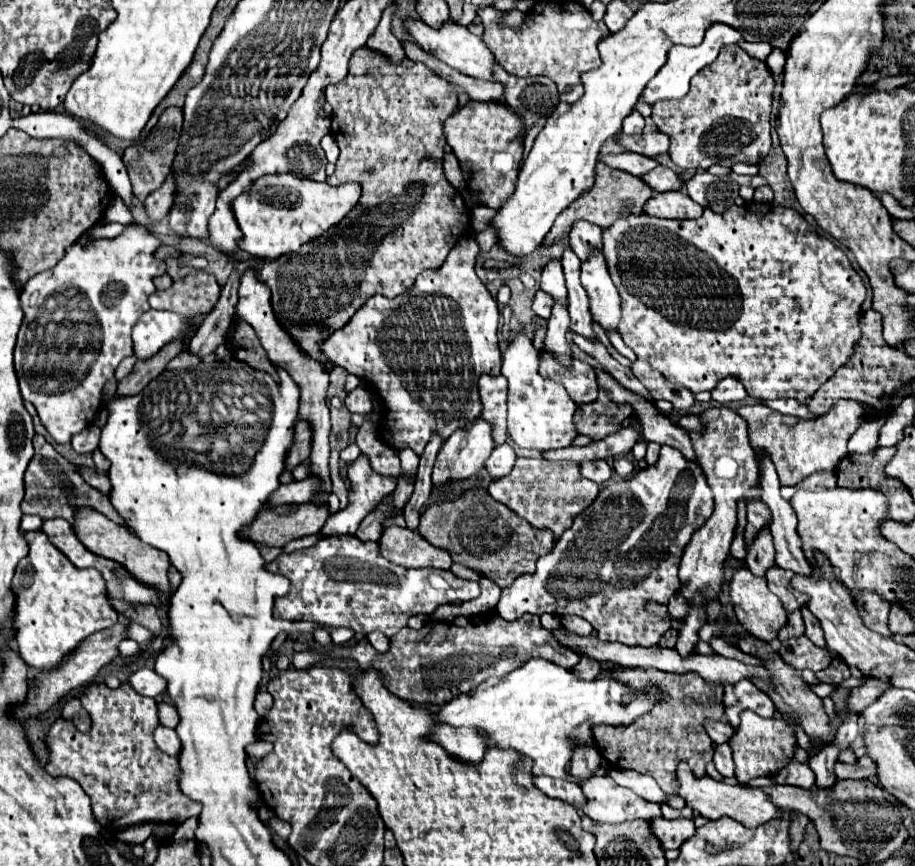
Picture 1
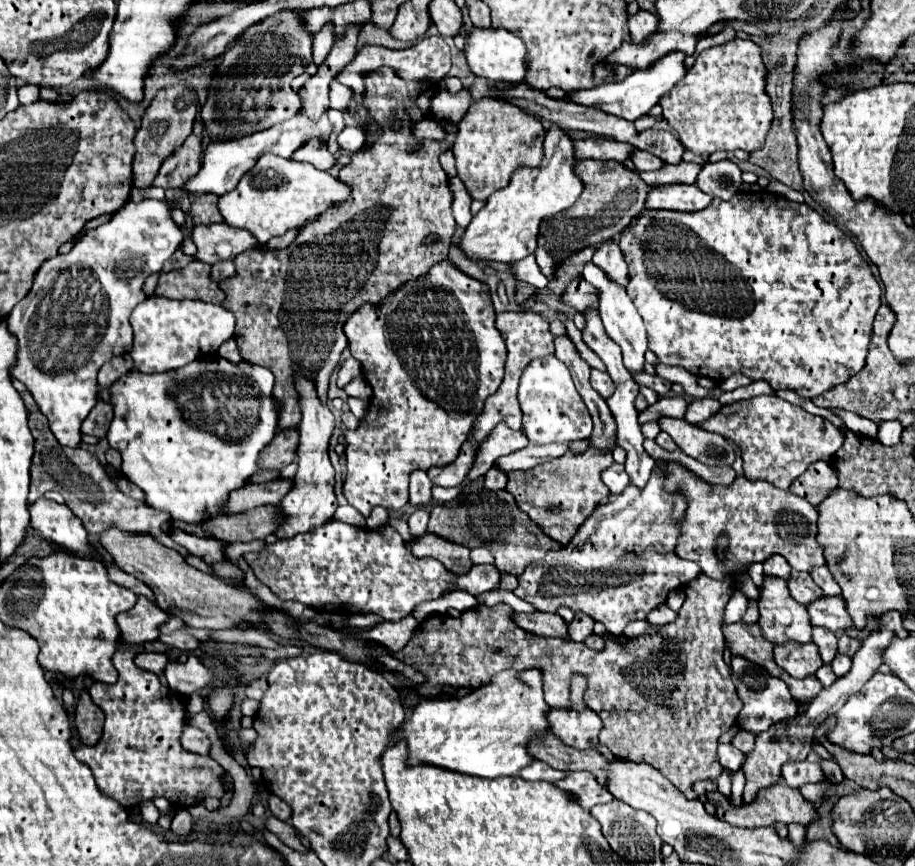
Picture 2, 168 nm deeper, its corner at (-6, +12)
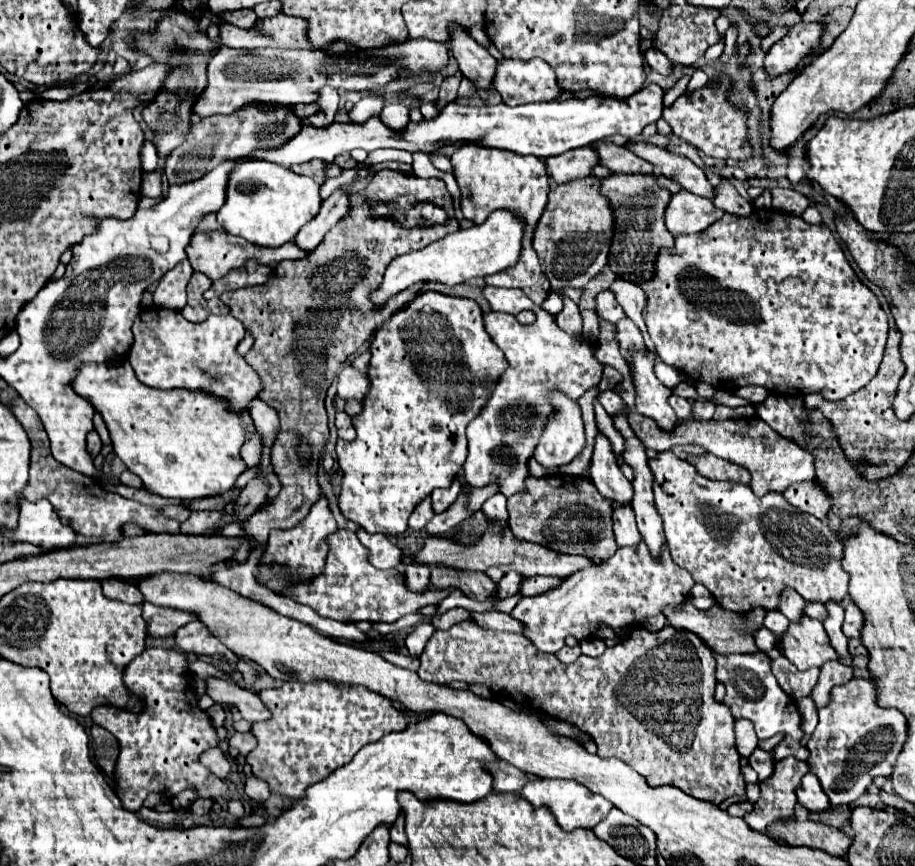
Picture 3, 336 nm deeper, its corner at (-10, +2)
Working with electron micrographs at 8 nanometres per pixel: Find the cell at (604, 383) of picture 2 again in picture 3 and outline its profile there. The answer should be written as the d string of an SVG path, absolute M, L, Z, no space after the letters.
M615 390L599 392L597 400L603 404L607 414L611 414L611 416L617 412L625 412L635 434L643 440L643 444L647 444L647 448L651 448L655 452L669 450L675 444L693 444L693 446L705 448L707 452L711 452L719 458L731 460L731 462L747 468L751 472L751 490L757 496L763 496L773 490L785 492L795 482L815 480L815 456L805 446L775 434L775 430L759 418L723 420L723 422L717 422L717 420L687 422L687 424L681 424L679 430L675 428L675 432L663 432L655 424L655 420L649 420L647 416L639 414L635 409L626 407L624 402L621 402L621 396Z

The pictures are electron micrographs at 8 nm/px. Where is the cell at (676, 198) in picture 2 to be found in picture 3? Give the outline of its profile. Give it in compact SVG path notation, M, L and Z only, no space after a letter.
M681 190L671 196L671 202L665 210L665 224L673 236L693 234L709 228L721 216L723 210L715 208L709 198Z

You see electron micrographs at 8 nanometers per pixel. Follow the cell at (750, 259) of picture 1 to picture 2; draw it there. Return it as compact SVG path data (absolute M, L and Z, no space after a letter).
M747 192L723 202L713 200L707 210L699 214L679 214L669 210L645 210L645 216L639 216L631 222L631 226L621 234L619 242L625 262L629 264L629 284L627 294L637 306L649 338L649 350L655 352L661 364L681 366L695 376L707 376L715 382L727 380L731 374L743 374L751 380L765 380L771 388L785 388L803 394L803 398L815 398L839 384L845 384L851 376L859 374L865 366L873 320L881 306L881 288L871 274L869 264L861 258L853 240L841 232L833 222L823 220L813 208L807 204L797 204L787 200L785 196L775 196L771 192Z

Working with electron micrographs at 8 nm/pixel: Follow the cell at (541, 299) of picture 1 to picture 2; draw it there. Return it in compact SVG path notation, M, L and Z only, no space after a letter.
M573 280L567 288L567 292L563 294L563 302L573 306L579 312L597 310L599 308L599 290L585 280Z

